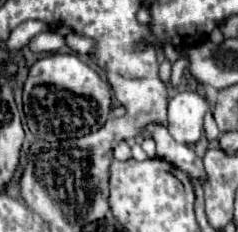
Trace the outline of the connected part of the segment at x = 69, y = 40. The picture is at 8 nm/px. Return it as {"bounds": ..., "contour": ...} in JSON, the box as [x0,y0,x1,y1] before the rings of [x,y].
{"bounds":[65,33,95,55],"contour":[[[69,33],[65,35],[65,43],[77,53],[77,55],[89,55],[95,47],[95,41],[89,39],[89,37],[81,37],[77,33]]]}

